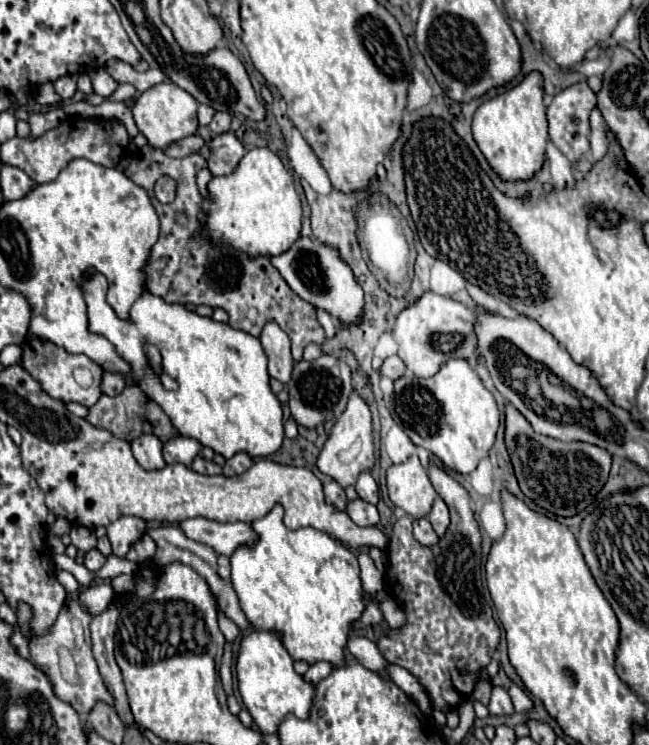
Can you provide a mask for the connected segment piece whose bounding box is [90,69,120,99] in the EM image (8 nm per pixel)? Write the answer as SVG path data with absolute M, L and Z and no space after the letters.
M98 69L98 71L94 71L94 73L90 73L90 79L92 79L92 85L94 85L94 93L98 93L98 95L102 95L102 97L110 97L114 91L116 91L116 87L120 85L118 81L114 81L104 69Z

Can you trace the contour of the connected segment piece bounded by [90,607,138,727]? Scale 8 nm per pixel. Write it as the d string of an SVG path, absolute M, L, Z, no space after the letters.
M112 607L112 609L102 611L98 617L94 617L90 621L94 659L98 663L100 675L104 679L110 695L114 697L116 713L120 715L120 719L124 721L124 725L138 727L136 721L134 721L134 717L132 717L132 713L130 713L128 701L126 701L126 691L124 691L120 667L116 665L116 659L114 659L114 629L116 629L118 613L120 613L120 609Z

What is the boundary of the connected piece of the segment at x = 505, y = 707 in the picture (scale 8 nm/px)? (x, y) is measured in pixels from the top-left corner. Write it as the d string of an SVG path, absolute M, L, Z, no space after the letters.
M494 687L488 709L492 715L512 715L514 707L512 707L512 699L510 699L508 691L502 687Z

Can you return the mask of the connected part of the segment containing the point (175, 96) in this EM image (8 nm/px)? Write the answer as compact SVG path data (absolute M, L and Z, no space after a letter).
M166 79L158 85L148 87L144 93L136 97L132 115L134 115L138 131L146 135L148 143L158 149L164 149L166 145L170 145L170 141L180 141L182 137L196 133L198 129L196 109L198 109L198 103L194 101L194 97L190 97L190 93L186 93L184 89L178 89L178 85Z

